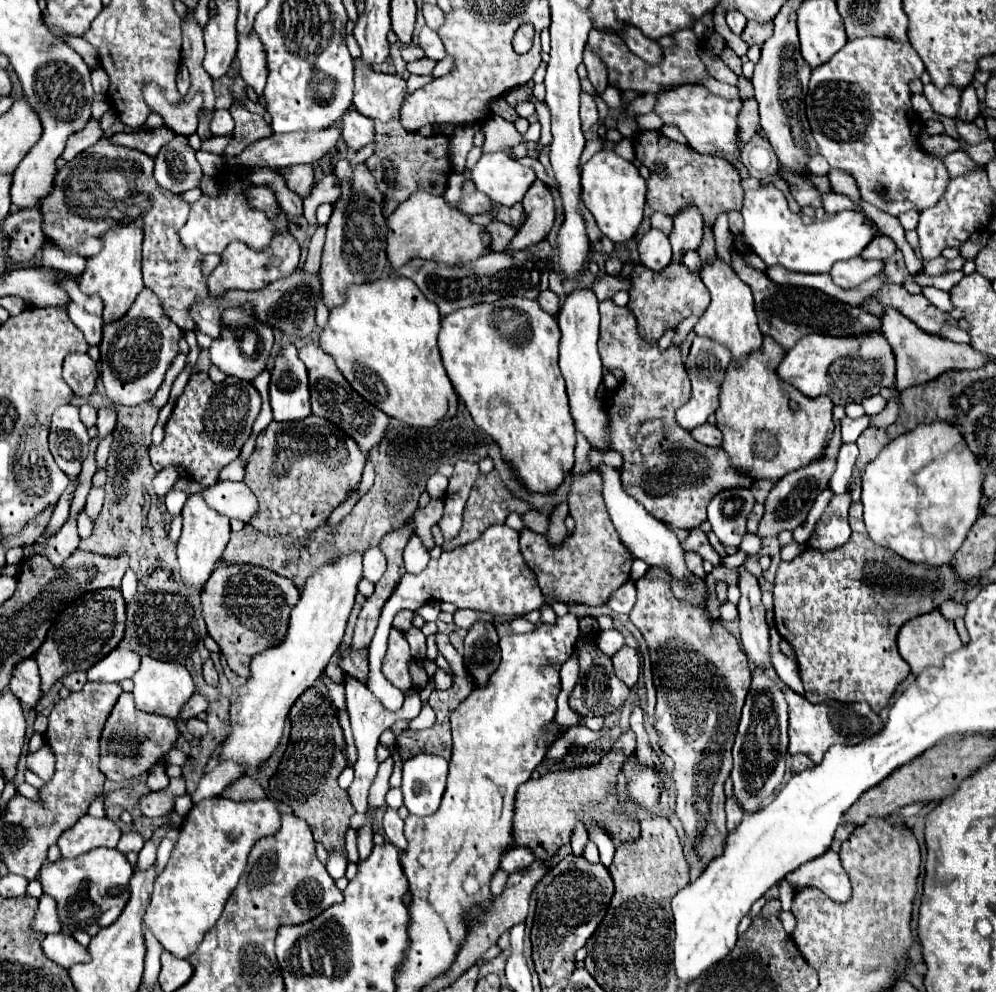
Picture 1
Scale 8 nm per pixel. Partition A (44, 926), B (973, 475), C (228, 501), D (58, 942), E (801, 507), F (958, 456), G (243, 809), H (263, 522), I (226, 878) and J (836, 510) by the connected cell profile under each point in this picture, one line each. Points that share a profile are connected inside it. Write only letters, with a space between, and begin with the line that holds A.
A
B F
C
D
E
G I
H
J

